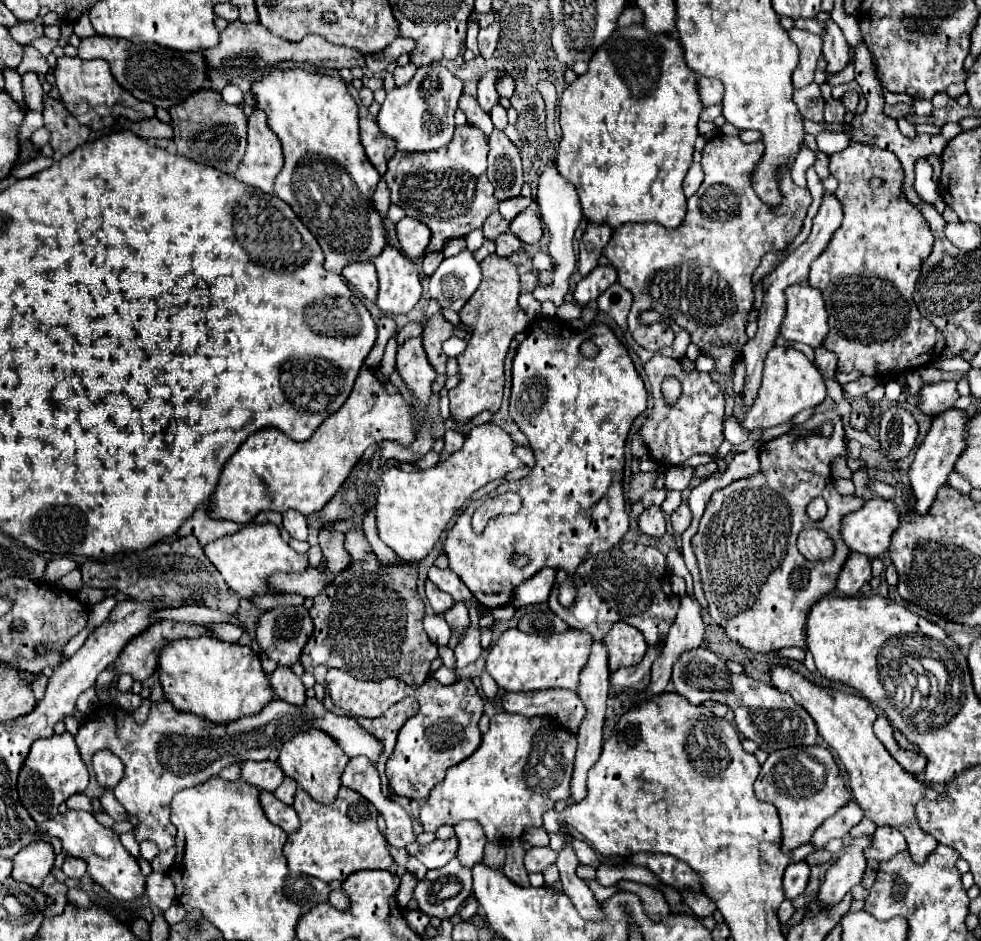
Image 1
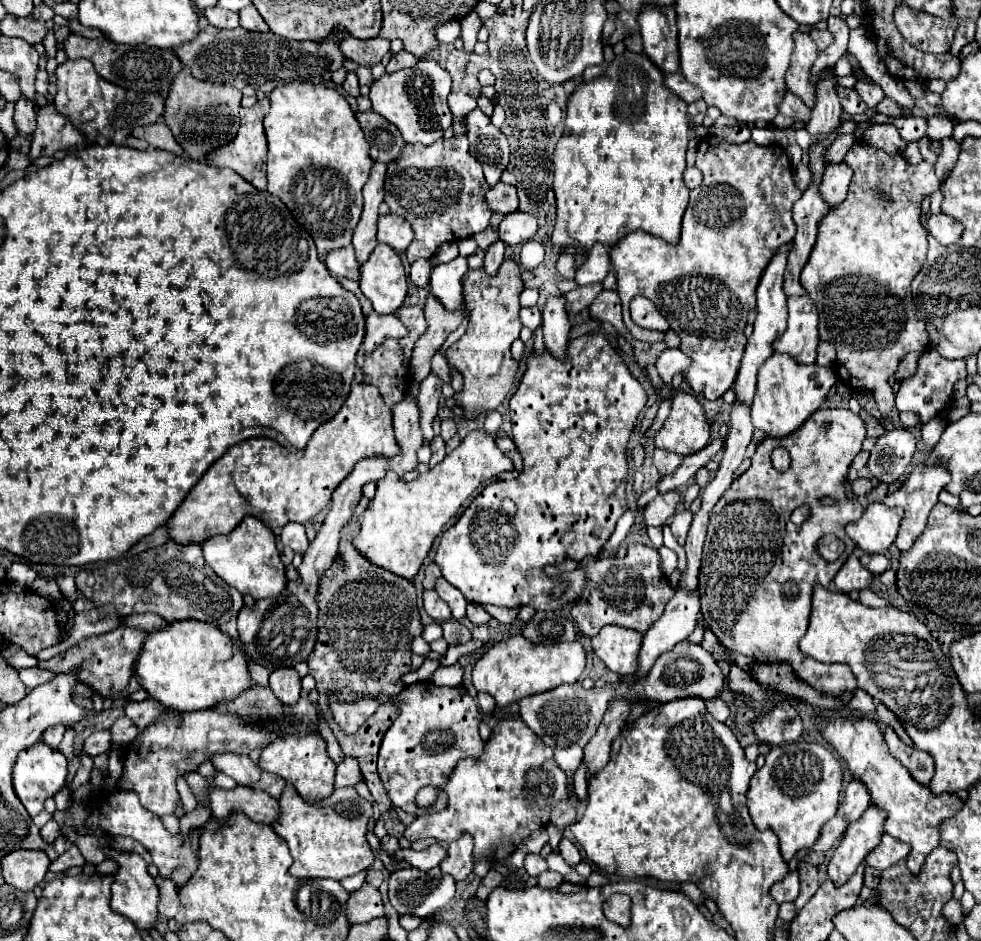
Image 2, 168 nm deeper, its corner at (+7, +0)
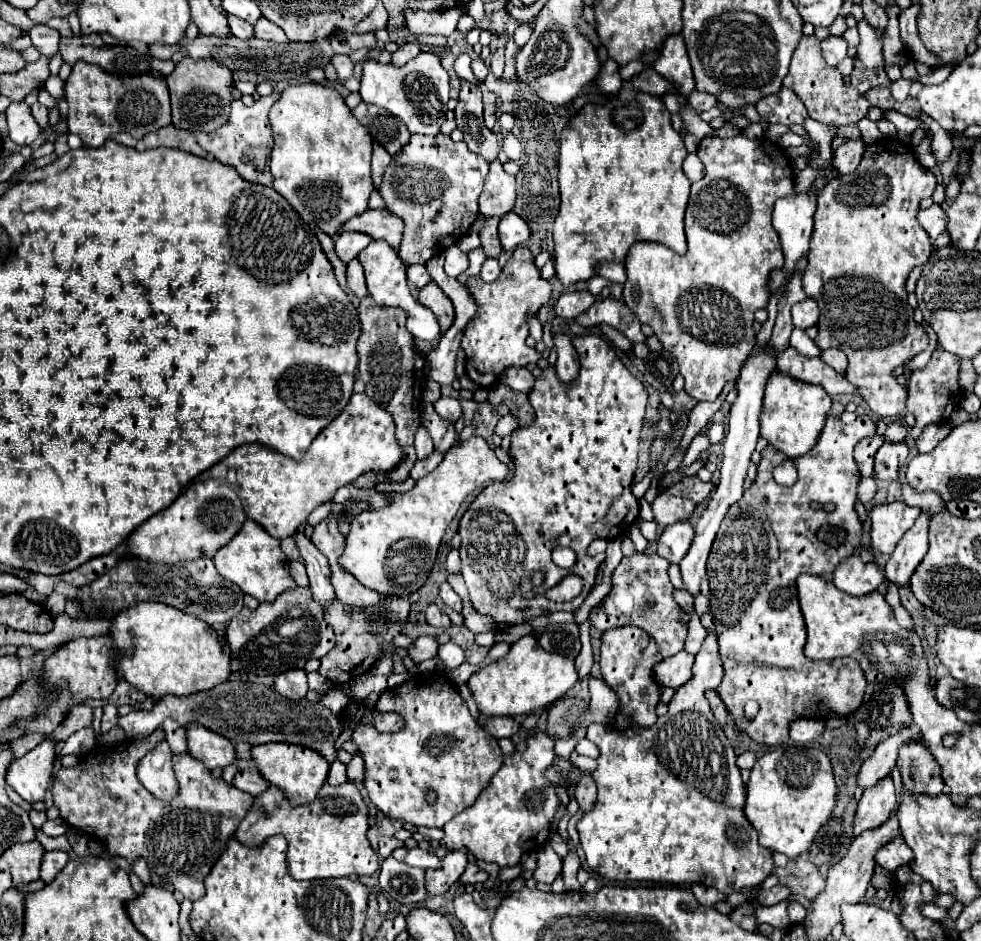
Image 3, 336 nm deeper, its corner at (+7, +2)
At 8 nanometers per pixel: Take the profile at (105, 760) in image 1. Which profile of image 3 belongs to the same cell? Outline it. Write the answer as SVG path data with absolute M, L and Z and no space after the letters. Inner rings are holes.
M106 704L104 706L104 716L102 716L102 732L108 732L110 728L114 728L116 722L118 722L118 706Z

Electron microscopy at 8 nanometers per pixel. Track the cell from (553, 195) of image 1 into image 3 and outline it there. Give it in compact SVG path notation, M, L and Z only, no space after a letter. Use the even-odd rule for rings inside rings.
M556 334L554 346L556 346L556 354L558 354L558 360L554 364L556 376L560 378L560 382L570 384L576 378L576 374L580 372L578 352L574 350L574 346L566 334Z

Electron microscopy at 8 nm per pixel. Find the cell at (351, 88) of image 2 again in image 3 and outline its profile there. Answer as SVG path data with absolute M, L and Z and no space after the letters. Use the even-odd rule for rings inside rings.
M342 54L332 56L332 66L336 68L336 74L338 74L340 80L348 80L352 76L352 72L354 72L352 60L348 56L342 56Z

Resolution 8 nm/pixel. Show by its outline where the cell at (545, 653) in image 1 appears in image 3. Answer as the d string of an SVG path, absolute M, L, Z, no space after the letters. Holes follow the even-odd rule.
M524 636L512 644L508 656L486 666L466 682L482 716L520 716L548 708L578 682L574 660L546 652L534 636Z

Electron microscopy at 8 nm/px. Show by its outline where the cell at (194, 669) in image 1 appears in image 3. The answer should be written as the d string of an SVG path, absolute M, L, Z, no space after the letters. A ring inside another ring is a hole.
M138 602L136 606L128 606L128 610L122 610L122 614L114 616L112 626L110 626L110 638L112 638L114 650L116 650L116 672L118 672L118 676L124 678L126 682L130 682L142 694L152 696L156 700L160 700L162 696L168 696L168 694L172 694L172 696L188 696L188 694L194 694L194 692L202 692L202 690L214 688L216 684L228 680L228 674L230 674L230 652L228 652L228 646L224 646L224 640L206 622L202 622L196 616L184 614L182 610L176 610L174 606L164 606L160 602Z

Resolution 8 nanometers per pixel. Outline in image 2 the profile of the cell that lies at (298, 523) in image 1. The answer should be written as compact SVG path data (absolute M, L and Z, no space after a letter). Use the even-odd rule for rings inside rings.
M288 522L288 524L282 528L280 540L284 542L284 546L290 546L294 552L304 554L304 552L308 550L308 538L306 538L306 532L304 532L304 526L302 526L302 524L292 524L292 522Z

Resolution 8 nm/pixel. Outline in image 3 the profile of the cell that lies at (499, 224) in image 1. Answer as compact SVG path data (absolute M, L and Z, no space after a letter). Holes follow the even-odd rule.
M498 218L486 220L486 226L480 232L480 240L482 240L482 248L484 248L488 258L500 258L502 244L500 244L500 238L498 238Z

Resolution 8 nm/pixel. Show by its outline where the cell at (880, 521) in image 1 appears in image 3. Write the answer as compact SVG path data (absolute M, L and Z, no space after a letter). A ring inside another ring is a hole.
M904 502L880 504L872 508L872 552L890 556L904 532L920 516L920 508L912 508Z

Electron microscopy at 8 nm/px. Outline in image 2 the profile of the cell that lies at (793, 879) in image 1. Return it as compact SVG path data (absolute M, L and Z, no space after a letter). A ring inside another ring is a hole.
M794 870L784 880L776 882L770 888L770 894L778 904L782 904L782 902L794 902L798 896L798 890L800 890L800 882L798 882L798 872Z

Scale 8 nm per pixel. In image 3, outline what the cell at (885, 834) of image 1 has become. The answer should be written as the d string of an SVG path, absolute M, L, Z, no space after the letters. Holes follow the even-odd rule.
M896 836L896 840L892 840L890 844L886 844L884 848L878 850L876 862L878 862L884 870L894 872L896 868L906 866L908 862L912 862L912 850L910 850L910 846L904 842L902 836Z

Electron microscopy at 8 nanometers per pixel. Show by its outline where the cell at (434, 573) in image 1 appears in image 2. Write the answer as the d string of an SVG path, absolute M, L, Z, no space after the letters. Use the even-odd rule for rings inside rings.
M438 578L438 580L436 580L436 592L438 592L438 596L452 608L452 618L460 620L460 618L466 616L466 606L468 606L468 602L466 602L466 598L462 596L462 592L460 592L458 588L454 588L454 586L452 586L448 580L444 580L444 578Z

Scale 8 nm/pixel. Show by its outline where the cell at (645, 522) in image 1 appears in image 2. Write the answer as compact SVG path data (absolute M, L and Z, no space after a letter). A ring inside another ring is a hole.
M668 492L664 496L656 496L646 508L644 508L644 520L646 526L664 526L668 518L674 514L676 506L680 502L678 492Z

